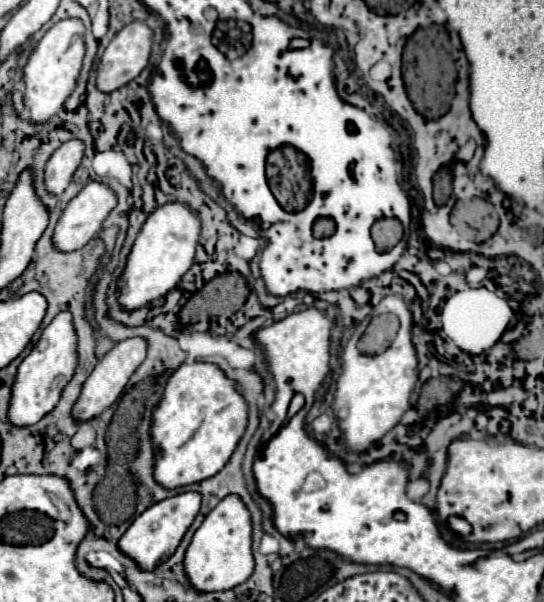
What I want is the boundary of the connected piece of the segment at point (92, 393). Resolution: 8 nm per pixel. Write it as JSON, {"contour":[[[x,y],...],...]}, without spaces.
{"contour":[[[130,337],[130,339],[124,339],[120,343],[116,343],[116,347],[112,347],[94,367],[94,371],[90,373],[90,377],[86,379],[84,387],[82,387],[82,393],[72,409],[74,413],[74,419],[78,421],[88,421],[96,415],[100,415],[104,409],[108,409],[124,391],[128,379],[132,377],[132,373],[140,367],[140,363],[146,359],[146,351],[148,351],[148,343],[144,337]]]}

